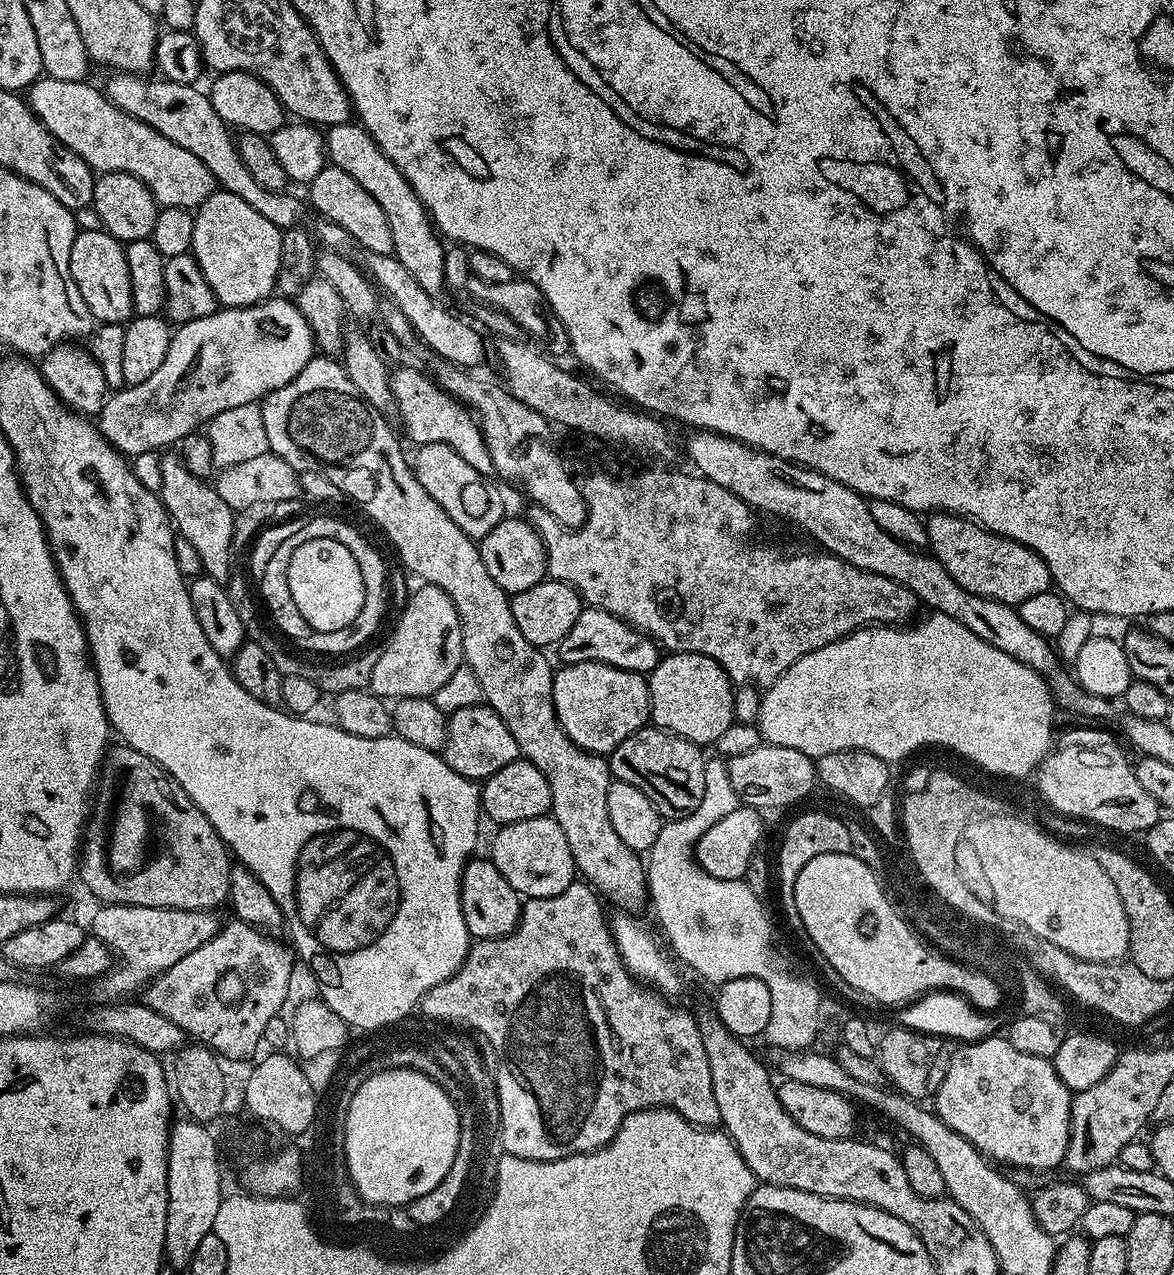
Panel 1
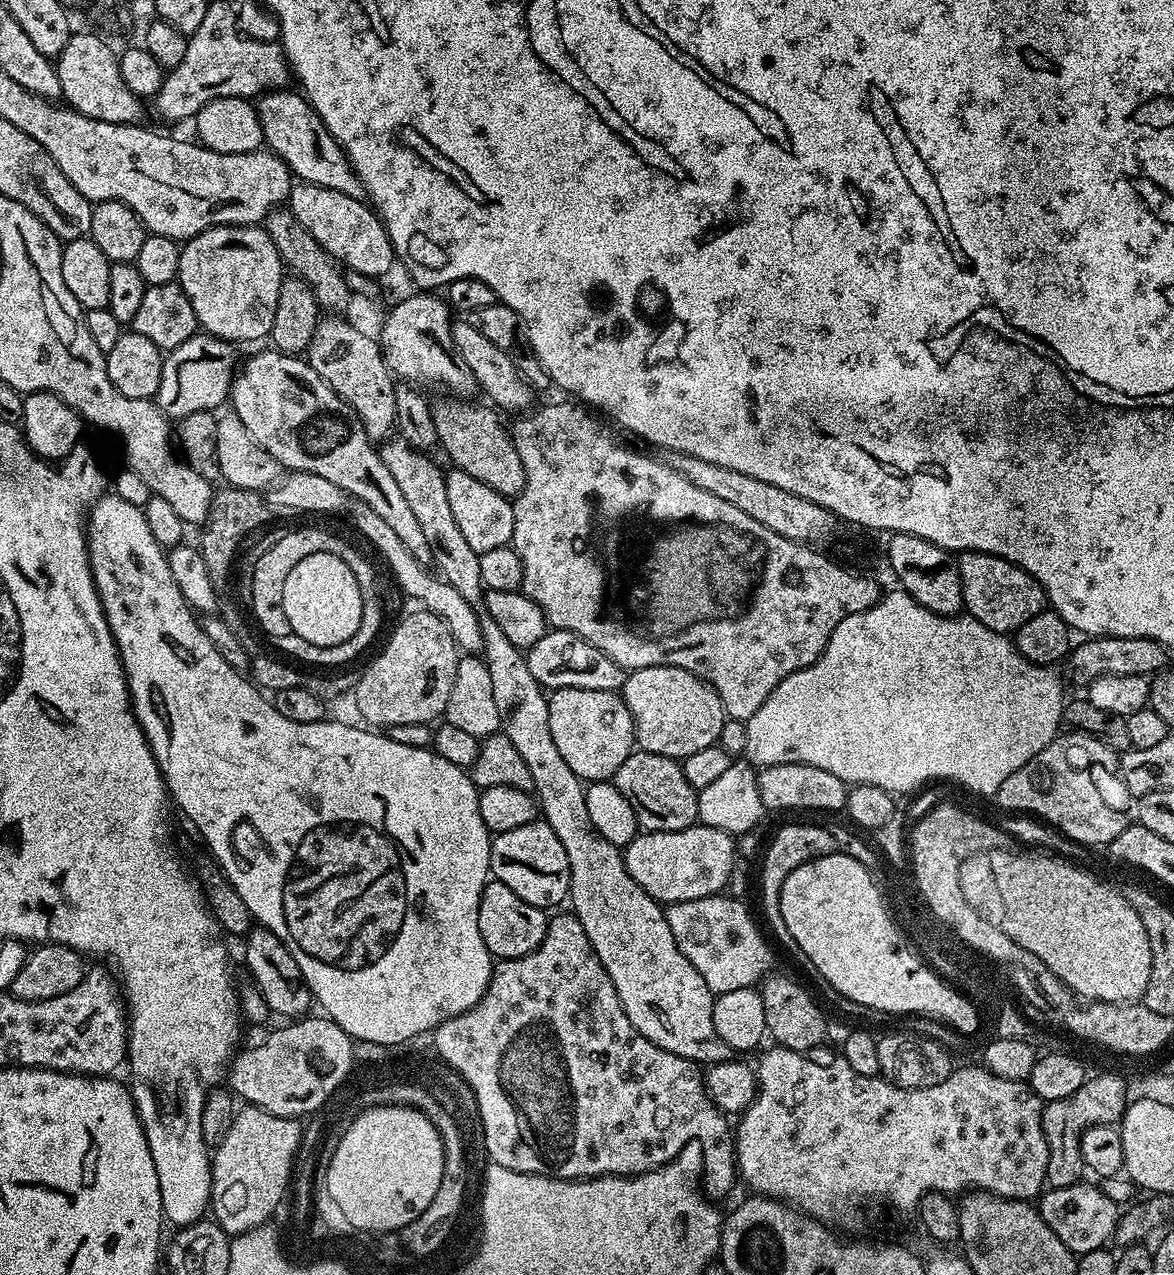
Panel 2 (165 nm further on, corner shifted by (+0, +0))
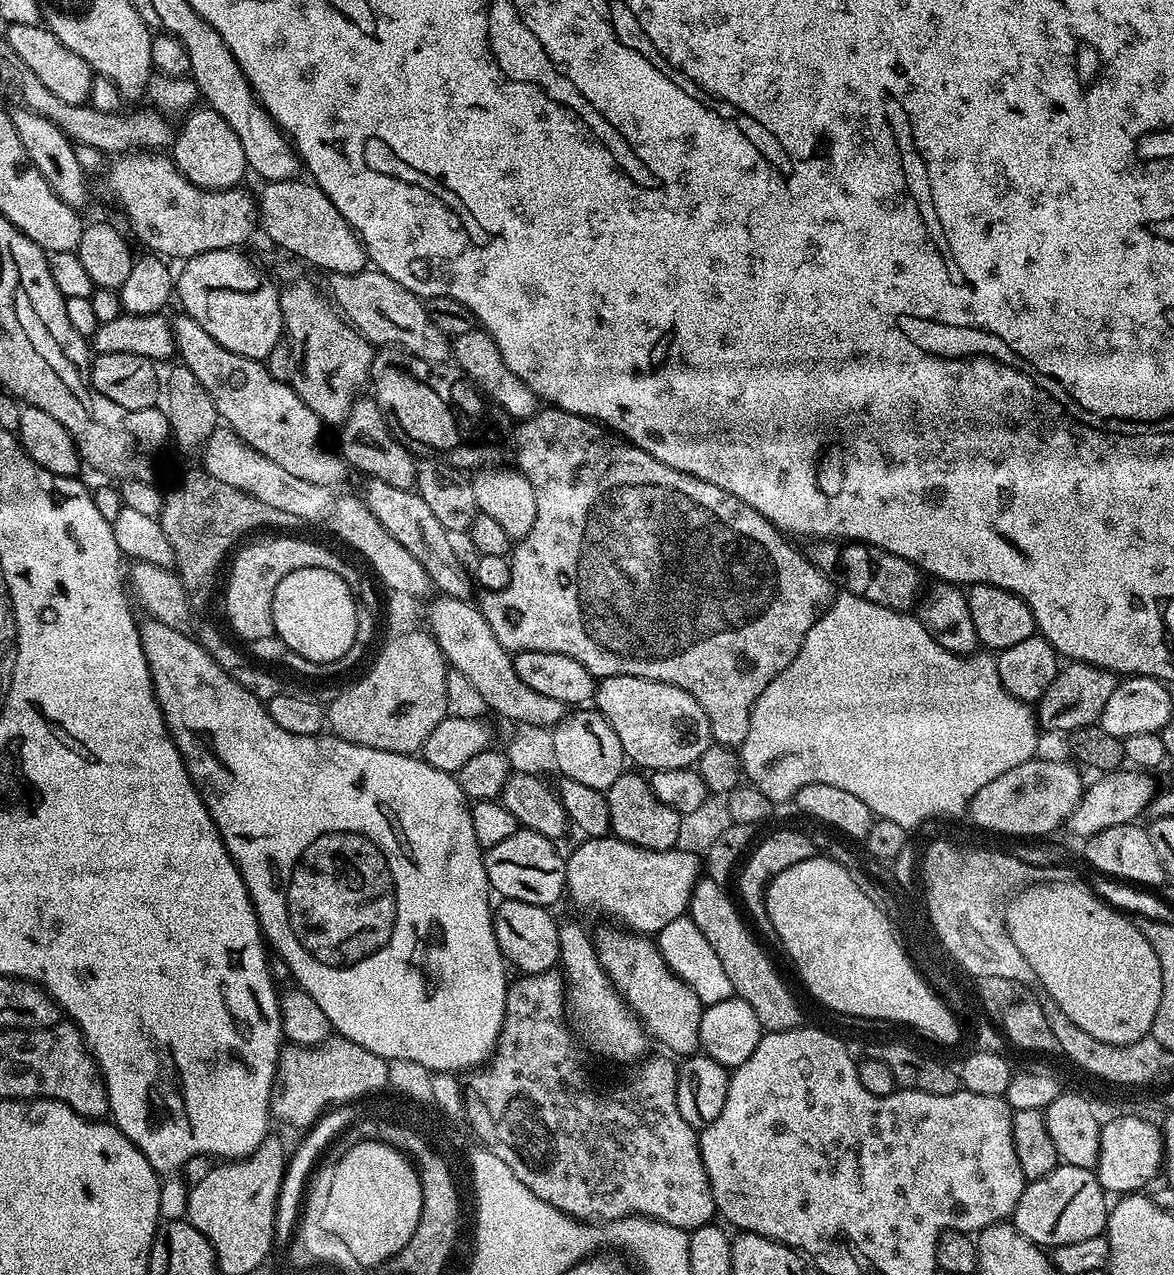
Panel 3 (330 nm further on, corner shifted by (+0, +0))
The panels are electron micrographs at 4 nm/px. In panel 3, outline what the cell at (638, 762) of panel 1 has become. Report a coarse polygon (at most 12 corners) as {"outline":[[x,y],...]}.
{"outline":[[625,771],[607,790],[611,835],[677,847],[680,813]]}

